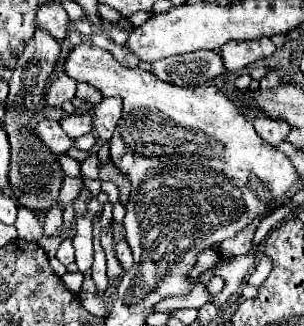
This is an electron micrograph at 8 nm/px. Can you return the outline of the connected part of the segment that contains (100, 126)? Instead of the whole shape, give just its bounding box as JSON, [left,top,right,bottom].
[93,97,121,143]

